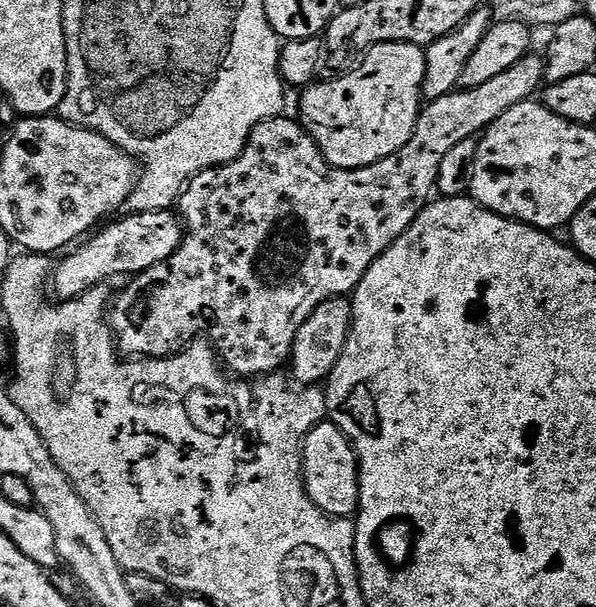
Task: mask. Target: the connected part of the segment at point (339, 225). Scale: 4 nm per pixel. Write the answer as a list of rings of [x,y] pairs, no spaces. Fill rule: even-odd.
[[[529,55],[518,59],[518,63],[514,63],[514,67],[509,67],[506,71],[502,71],[502,75],[497,75],[495,79],[482,83],[482,87],[460,89],[455,93],[442,95],[442,99],[427,102],[420,110],[418,123],[414,127],[414,135],[410,135],[410,143],[406,143],[406,147],[394,151],[394,155],[361,169],[332,168],[324,160],[324,156],[320,154],[316,140],[303,129],[299,120],[292,118],[291,121],[288,115],[281,115],[258,123],[258,127],[254,127],[254,131],[248,136],[246,147],[238,159],[234,159],[229,165],[220,165],[216,169],[202,171],[181,189],[178,216],[183,224],[185,235],[184,242],[178,247],[178,251],[174,251],[174,255],[167,263],[150,267],[145,273],[135,274],[127,282],[129,285],[121,291],[120,298],[117,301],[115,298],[111,302],[110,328],[116,338],[119,352],[124,355],[135,355],[140,359],[170,357],[174,353],[181,353],[193,341],[206,335],[207,340],[215,346],[217,358],[229,374],[240,379],[255,379],[277,372],[281,368],[279,365],[283,361],[285,364],[291,358],[292,344],[298,335],[298,327],[302,327],[302,323],[306,323],[306,319],[310,319],[314,307],[326,303],[326,299],[348,297],[355,293],[358,283],[364,278],[370,266],[408,230],[410,223],[414,223],[414,219],[423,211],[424,206],[433,200],[436,193],[438,167],[442,167],[442,159],[446,159],[446,154],[456,144],[462,143],[462,139],[470,139],[483,134],[489,125],[493,125],[499,117],[506,115],[506,111],[510,107],[523,101],[533,100],[541,92],[544,84],[543,56]]]

